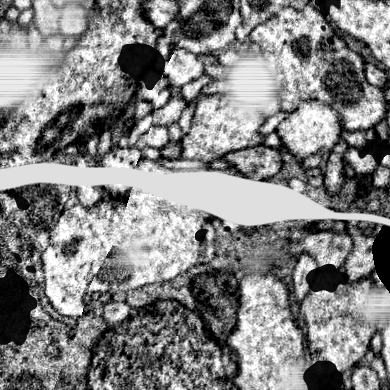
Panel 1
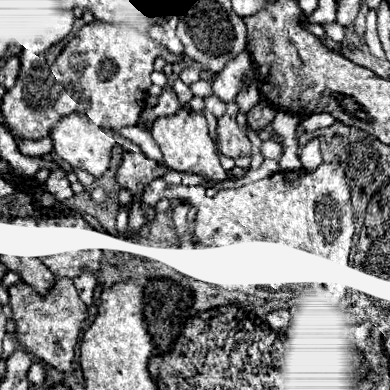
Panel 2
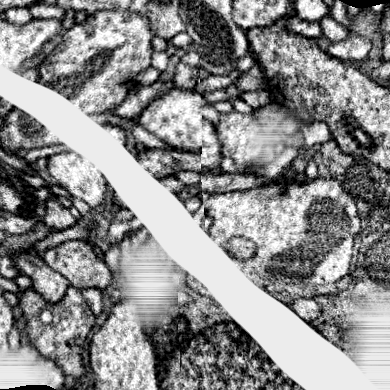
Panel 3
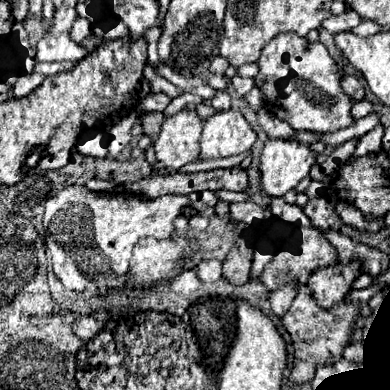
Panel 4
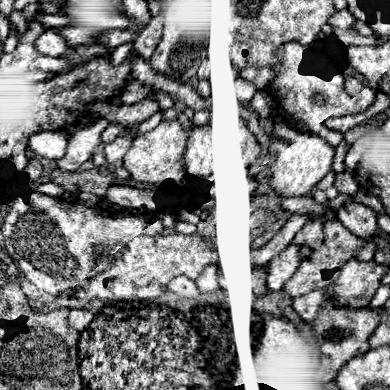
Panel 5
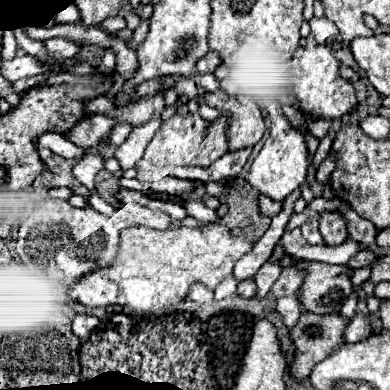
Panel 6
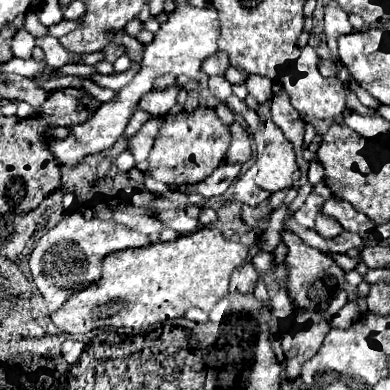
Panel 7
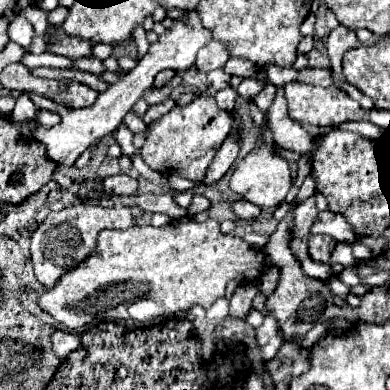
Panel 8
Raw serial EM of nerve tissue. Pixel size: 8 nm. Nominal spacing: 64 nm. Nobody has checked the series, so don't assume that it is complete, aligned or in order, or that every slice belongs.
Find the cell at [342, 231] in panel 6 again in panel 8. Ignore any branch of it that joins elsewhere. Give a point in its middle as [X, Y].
[320, 247]

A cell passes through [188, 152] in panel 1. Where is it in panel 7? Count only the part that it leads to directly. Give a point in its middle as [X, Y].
[240, 151]

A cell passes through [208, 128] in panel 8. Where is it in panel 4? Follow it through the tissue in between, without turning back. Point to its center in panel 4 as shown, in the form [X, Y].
[178, 143]

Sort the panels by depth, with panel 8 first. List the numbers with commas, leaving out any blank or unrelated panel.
8, 7, 6, 5, 4, 3, 2, 1

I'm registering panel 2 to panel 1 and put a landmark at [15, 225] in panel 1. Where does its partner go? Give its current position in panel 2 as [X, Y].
[385, 173]

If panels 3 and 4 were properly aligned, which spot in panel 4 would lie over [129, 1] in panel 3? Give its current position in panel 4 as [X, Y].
[272, 23]

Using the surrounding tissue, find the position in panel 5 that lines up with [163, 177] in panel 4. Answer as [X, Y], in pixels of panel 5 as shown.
[136, 189]

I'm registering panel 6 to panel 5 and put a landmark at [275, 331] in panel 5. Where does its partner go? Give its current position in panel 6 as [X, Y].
[262, 324]

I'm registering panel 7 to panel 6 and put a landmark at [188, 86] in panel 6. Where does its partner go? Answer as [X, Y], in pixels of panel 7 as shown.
[198, 86]

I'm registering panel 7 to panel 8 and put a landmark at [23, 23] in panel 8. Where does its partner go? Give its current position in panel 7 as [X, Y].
[23, 40]

